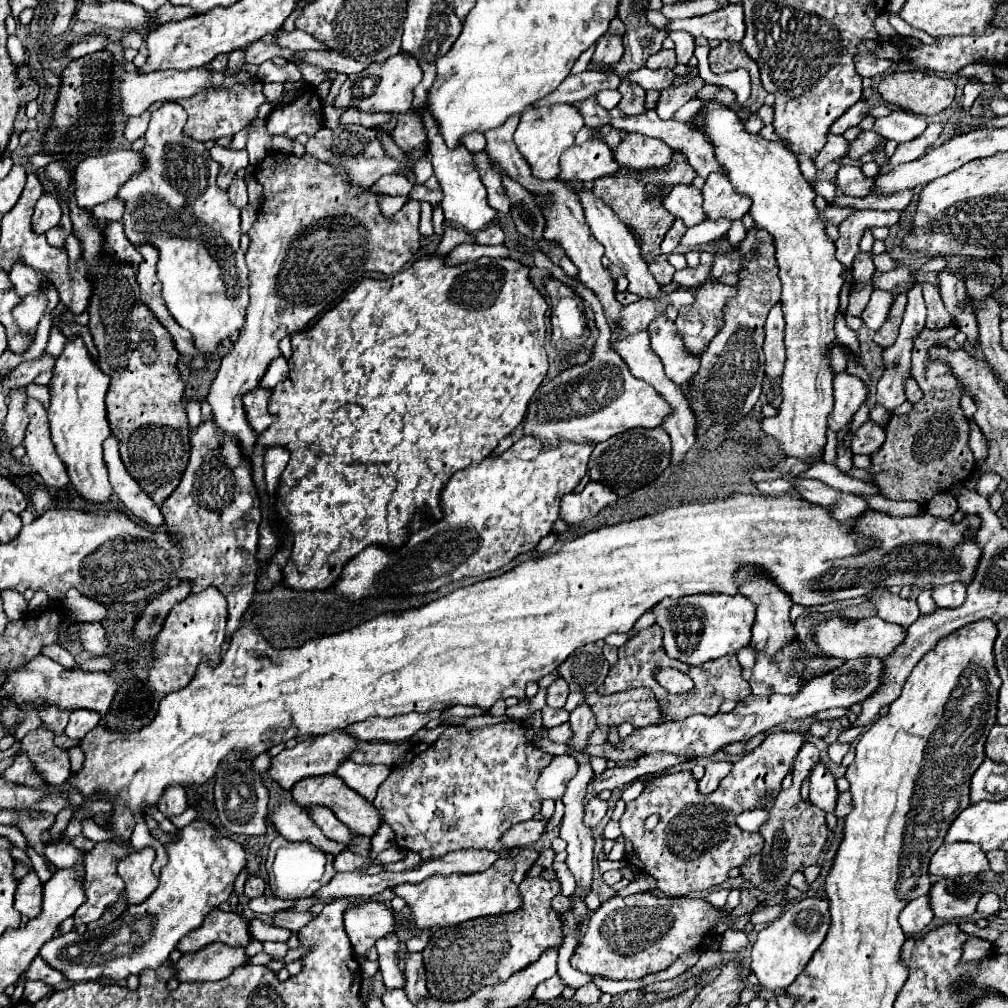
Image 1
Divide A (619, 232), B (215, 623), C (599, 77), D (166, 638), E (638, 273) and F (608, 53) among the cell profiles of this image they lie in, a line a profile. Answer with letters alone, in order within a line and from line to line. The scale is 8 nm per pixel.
A E
B D
C
F

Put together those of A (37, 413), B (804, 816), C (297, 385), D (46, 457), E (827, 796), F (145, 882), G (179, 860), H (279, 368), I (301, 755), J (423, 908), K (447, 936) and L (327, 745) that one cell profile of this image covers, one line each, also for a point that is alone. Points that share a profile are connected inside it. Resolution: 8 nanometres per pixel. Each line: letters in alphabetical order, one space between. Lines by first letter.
A D
B
C
E
F
G
H
I L
J
K

